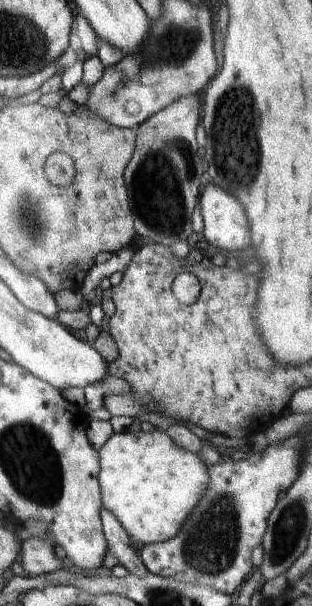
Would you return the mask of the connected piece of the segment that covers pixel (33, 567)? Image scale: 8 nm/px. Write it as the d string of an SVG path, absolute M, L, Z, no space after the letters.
M31 537L21 545L22 565L28 576L34 577L49 574L67 567L65 561L60 560L54 552L55 545L49 537Z

